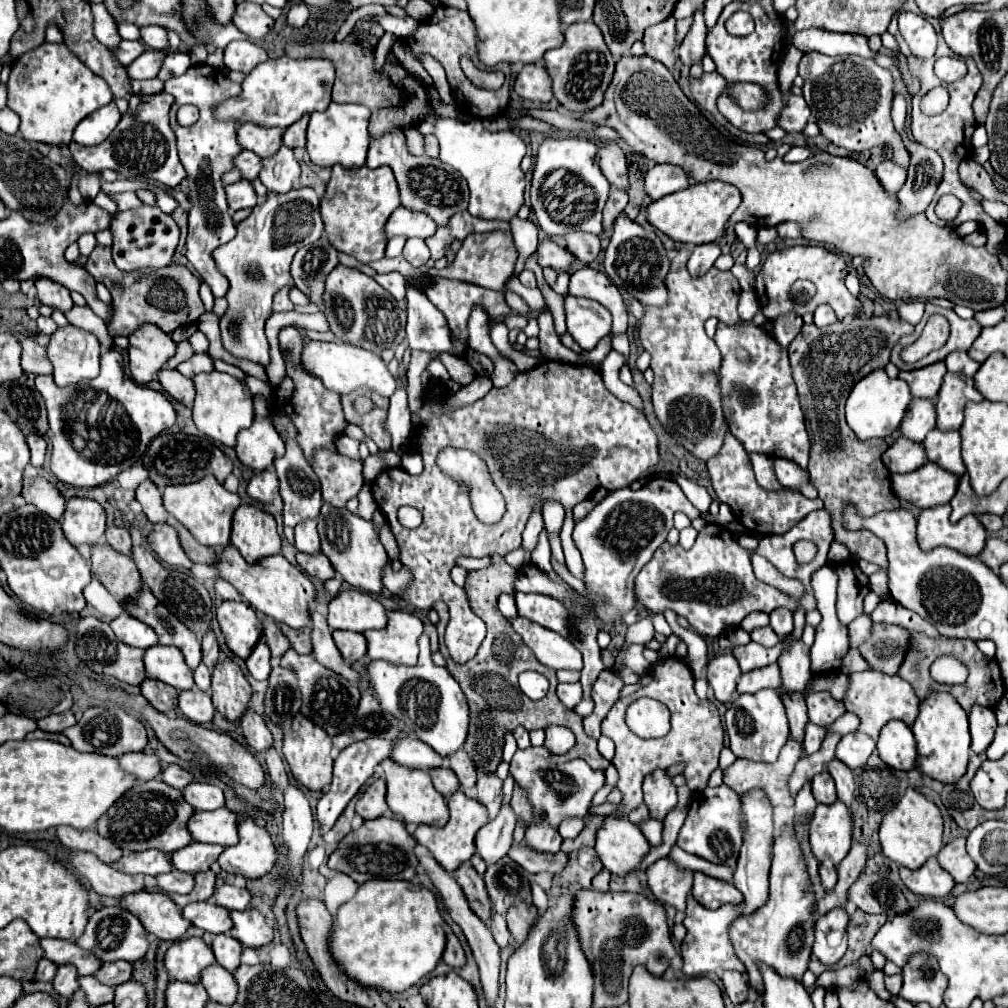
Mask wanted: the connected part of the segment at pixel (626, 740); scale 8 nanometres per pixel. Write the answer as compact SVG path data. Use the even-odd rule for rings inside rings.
M667 658L661 664L657 664L651 670L651 674L653 674L653 682L649 682L643 690L637 690L631 696L619 698L601 724L601 734L611 738L617 746L615 758L611 763L619 772L617 788L621 790L623 800L621 800L621 808L617 808L617 812L611 814L613 818L627 818L627 814L643 802L641 800L641 780L645 774L653 772L655 768L669 768L679 762L685 762L687 786L691 790L701 790L701 788L707 788L709 774L719 766L719 752L723 748L721 718L713 702L701 700L695 694L695 677L689 666L677 658ZM641 696L655 698L667 704L667 708L671 710L671 732L665 738L643 740L635 736L633 732L627 732L625 708L631 704L631 700L637 700Z

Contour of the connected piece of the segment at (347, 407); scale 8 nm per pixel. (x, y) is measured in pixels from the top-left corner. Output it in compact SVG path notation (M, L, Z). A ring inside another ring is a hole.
M369 392L367 394L371 400L373 400L373 410L367 412L367 414L359 414L355 410L355 400L357 400L357 394L347 394L343 396L343 410L345 410L345 416L351 424L357 424L365 436L369 436L380 450L389 450L391 448L391 438L387 433L387 430L383 428L385 420L387 420L387 411L389 407L389 398L383 398L383 396L377 396L375 392Z

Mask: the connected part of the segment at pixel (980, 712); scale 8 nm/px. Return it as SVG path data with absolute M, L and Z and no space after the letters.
M973 706L969 714L969 726L971 726L971 750L975 754L985 752L987 746L993 742L993 734L997 728L995 712L991 708Z

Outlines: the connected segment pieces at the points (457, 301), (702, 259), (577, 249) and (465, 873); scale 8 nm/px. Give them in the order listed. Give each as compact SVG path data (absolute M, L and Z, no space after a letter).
M429 278L427 280L427 286L425 286L425 294L427 298L445 314L445 318L449 320L449 326L451 326L451 332L455 334L455 338L465 346L469 348L469 334L467 334L467 320L471 316L471 310L475 306L481 306L485 308L487 316L489 316L489 322L495 322L507 314L511 314L511 308L507 306L505 298L503 298L503 292L495 292L495 290L489 290L489 288L481 288L481 286L475 286L475 284L465 284L465 282L457 282L457 280L445 280L445 278Z
M709 242L709 244L699 244L693 248L691 256L689 256L689 262L687 262L687 270L693 278L705 274L713 262L719 258L721 250L719 250L719 244L717 242Z
M569 232L569 236L565 236L565 242L569 252L583 264L591 264L601 250L599 236L593 236L587 232Z
M461 864L457 870L453 870L453 878L457 884L463 888L467 902L471 904L471 910L483 920L489 922L491 916L491 904L489 904L489 894L485 892L485 882L481 876L475 872L471 864Z

